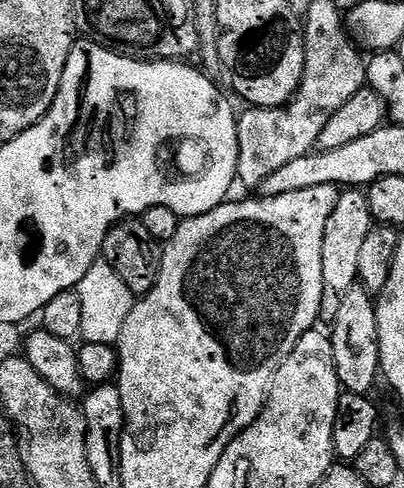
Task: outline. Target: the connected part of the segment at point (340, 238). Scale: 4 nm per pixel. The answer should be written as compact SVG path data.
M352 187L341 192L334 211L330 211L330 219L326 219L326 235L322 235L322 303L320 316L325 322L332 322L342 307L342 299L350 290L357 288L358 254L362 251L362 239L373 227L370 215L370 203L367 192Z

